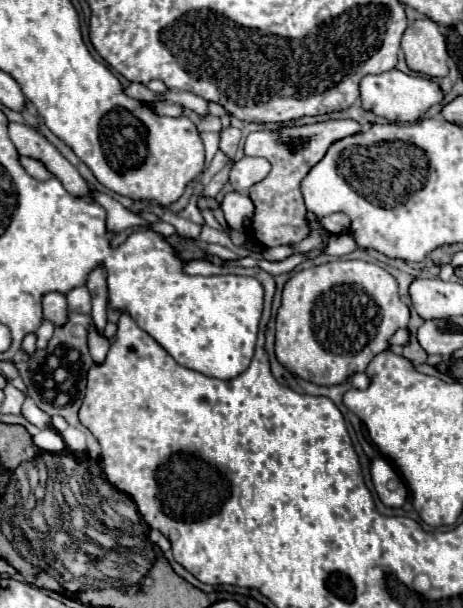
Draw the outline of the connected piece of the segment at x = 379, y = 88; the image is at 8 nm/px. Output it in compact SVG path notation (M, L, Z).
M398 69L380 73L380 75L366 75L360 83L362 107L366 111L372 111L374 115L380 115L380 117L386 117L388 121L398 121L398 123L418 121L430 107L442 105L444 97L446 93L436 81L420 77L420 75L406 75Z

